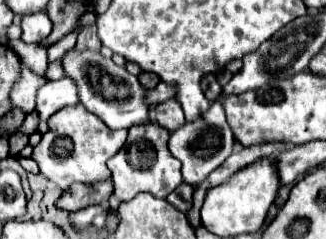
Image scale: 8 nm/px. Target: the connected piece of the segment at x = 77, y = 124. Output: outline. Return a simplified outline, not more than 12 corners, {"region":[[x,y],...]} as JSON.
{"region":[[83,105],[63,107],[33,149],[67,191],[111,179],[113,131]]}

